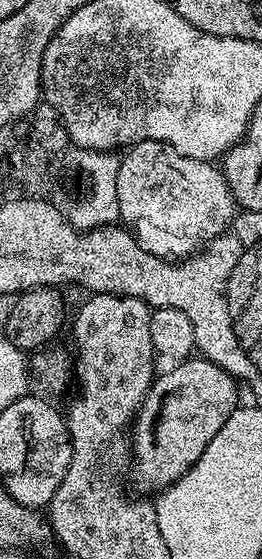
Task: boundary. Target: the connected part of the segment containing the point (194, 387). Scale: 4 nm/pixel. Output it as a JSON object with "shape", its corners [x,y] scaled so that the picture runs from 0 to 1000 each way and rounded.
{"shape":[[[725,639],[687,644],[649,664],[630,664],[588,676],[569,691],[569,701],[538,721],[523,735],[523,748],[500,758],[500,850],[508,857],[553,878],[611,880],[634,871],[649,871],[698,846],[714,846],[775,818],[775,803],[805,796],[805,782],[851,767],[866,746],[905,733],[912,716],[905,716],[908,680],[893,678],[866,660],[821,653],[805,644],[779,639]]]}

